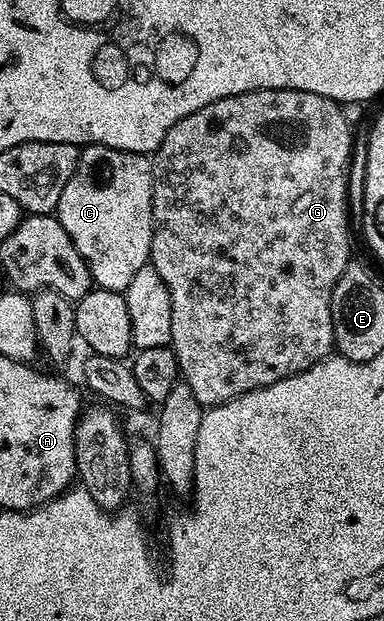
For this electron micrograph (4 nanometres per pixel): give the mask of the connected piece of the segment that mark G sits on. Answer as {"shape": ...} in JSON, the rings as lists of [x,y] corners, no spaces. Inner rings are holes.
{"shape":[[[274,88],[273,90],[253,90],[245,94],[233,94],[229,98],[221,98],[217,102],[209,102],[209,106],[201,106],[193,114],[181,118],[165,134],[161,146],[153,153],[151,160],[151,259],[149,263],[161,274],[161,282],[169,286],[169,298],[173,302],[173,334],[171,335],[170,347],[175,352],[179,363],[179,374],[182,383],[193,390],[193,398],[204,406],[224,404],[235,400],[241,394],[249,394],[258,388],[269,386],[281,378],[289,378],[298,372],[304,372],[313,367],[317,362],[327,359],[332,355],[335,346],[335,335],[333,334],[333,318],[331,317],[331,292],[337,286],[341,274],[346,270],[347,265],[352,263],[351,256],[351,228],[347,225],[347,167],[351,164],[351,128],[343,117],[344,109],[338,103],[321,94],[309,94],[301,90],[289,90],[288,88]]]}

